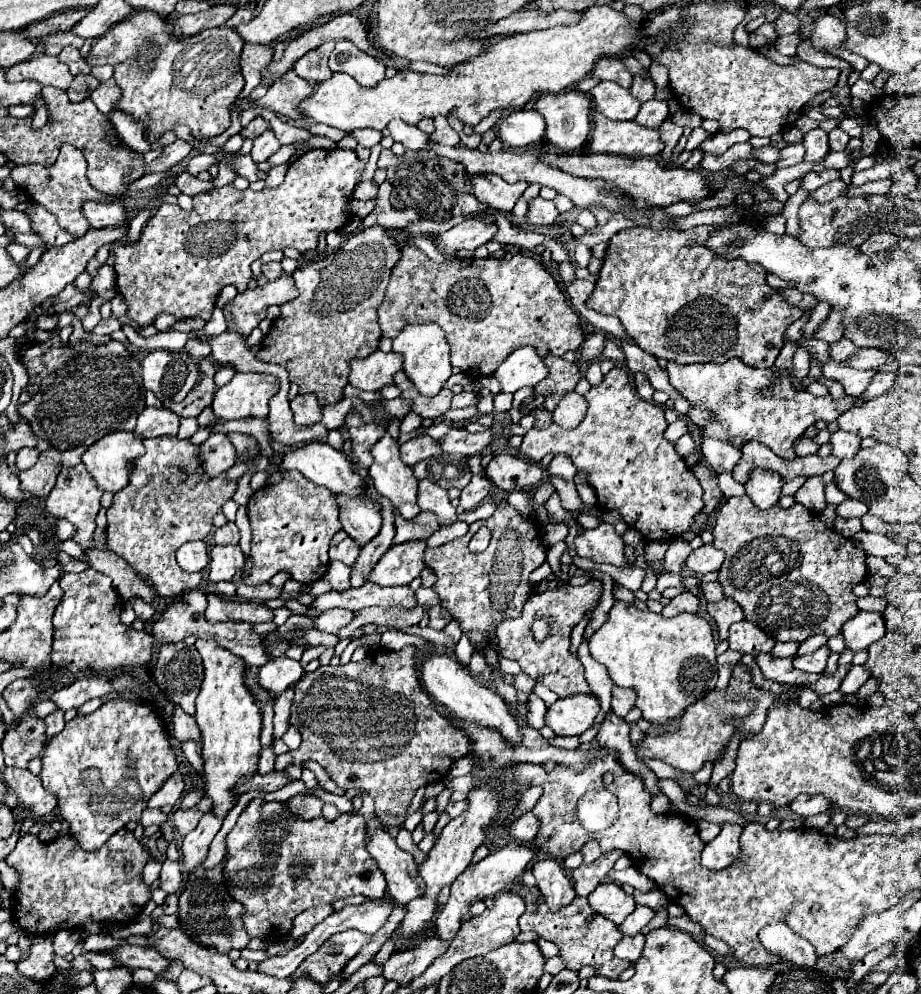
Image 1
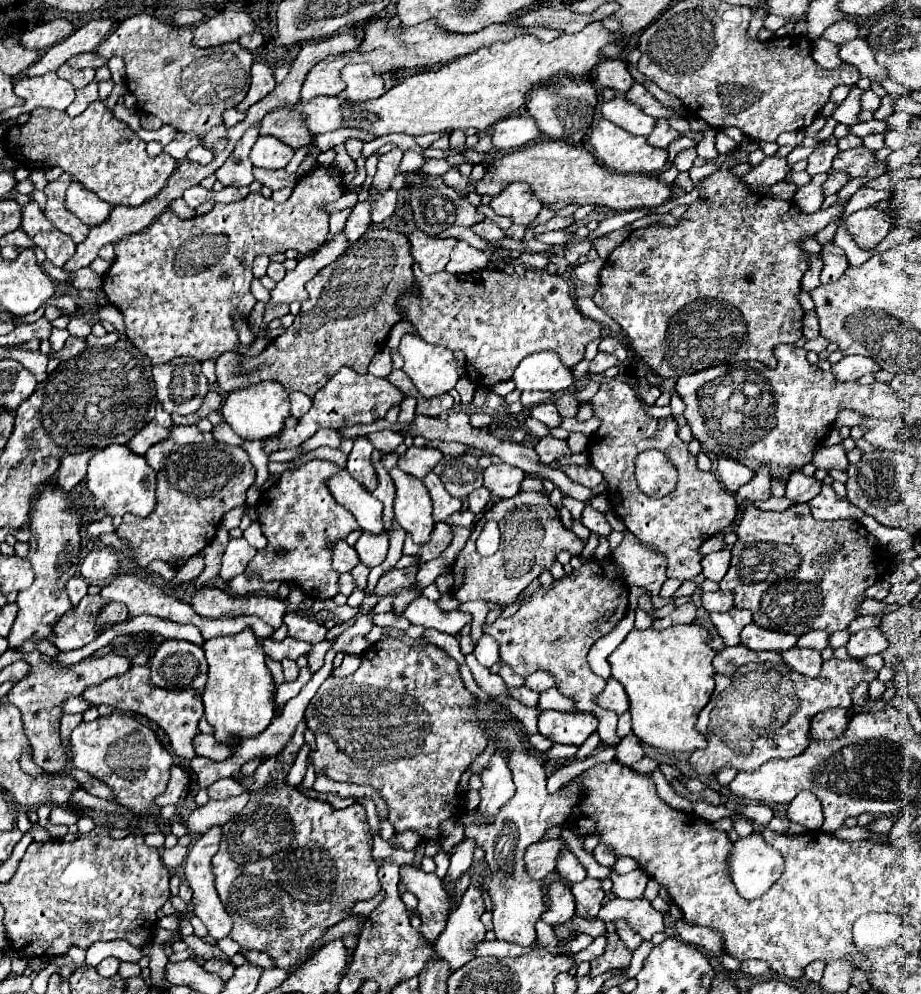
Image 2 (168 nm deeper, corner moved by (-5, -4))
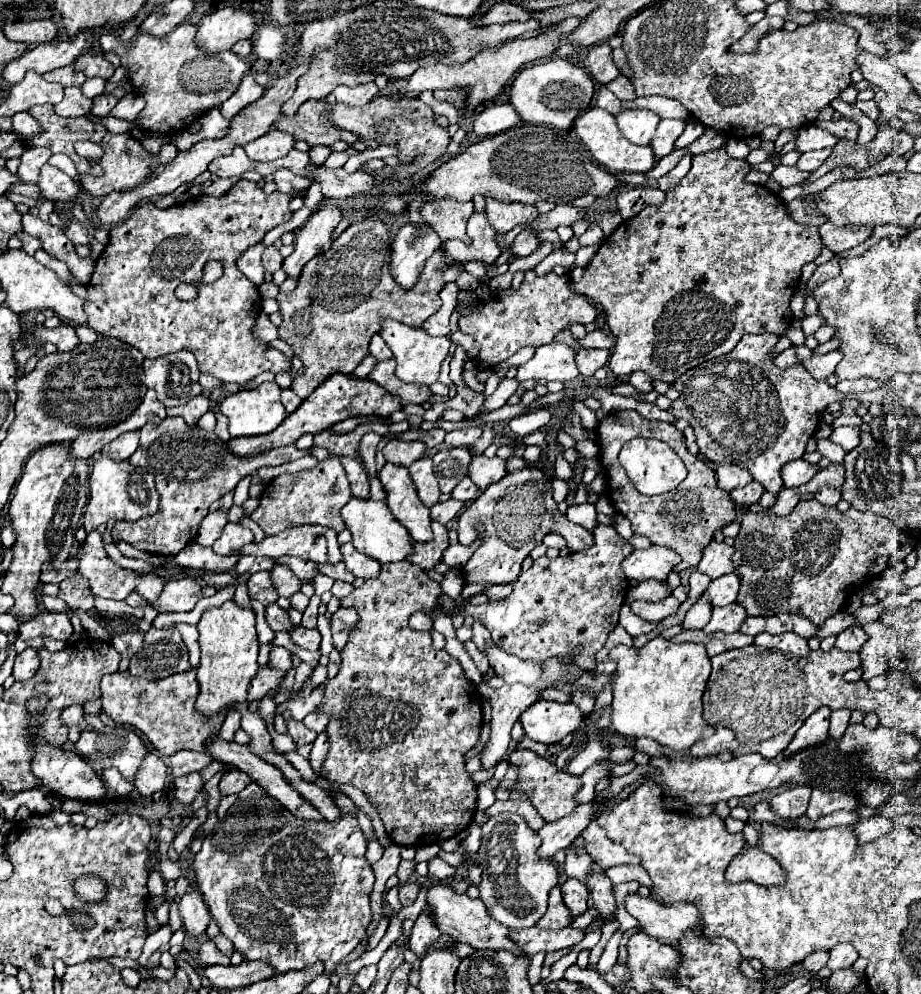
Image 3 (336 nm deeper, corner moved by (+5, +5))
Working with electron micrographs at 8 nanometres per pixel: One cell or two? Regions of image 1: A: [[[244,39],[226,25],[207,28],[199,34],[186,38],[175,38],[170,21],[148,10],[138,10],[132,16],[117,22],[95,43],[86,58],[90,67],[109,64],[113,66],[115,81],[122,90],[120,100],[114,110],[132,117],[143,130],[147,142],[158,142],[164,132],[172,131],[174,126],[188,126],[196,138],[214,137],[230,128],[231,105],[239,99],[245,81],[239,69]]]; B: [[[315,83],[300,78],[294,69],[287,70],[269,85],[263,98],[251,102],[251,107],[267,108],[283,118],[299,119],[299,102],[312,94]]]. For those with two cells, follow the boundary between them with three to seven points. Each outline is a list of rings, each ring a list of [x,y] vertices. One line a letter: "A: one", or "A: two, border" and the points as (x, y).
A: one
B: one

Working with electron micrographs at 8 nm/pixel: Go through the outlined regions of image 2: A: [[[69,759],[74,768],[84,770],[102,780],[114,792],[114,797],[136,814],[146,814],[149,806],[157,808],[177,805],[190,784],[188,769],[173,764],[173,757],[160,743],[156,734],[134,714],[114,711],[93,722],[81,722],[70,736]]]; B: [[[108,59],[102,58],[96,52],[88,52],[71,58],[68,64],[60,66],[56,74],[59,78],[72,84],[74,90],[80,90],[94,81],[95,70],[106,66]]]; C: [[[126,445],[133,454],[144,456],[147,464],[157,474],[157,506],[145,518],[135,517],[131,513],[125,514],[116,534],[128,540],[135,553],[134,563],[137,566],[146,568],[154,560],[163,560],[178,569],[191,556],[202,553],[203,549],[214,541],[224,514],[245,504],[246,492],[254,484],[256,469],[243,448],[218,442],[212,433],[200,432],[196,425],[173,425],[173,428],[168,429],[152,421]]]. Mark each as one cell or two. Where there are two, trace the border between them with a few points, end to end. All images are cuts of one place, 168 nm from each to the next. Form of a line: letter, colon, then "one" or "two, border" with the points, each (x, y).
A: two, border (174, 765), (169, 770), (165, 789), (154, 798), (154, 805)
B: two, border (68, 62), (75, 68), (89, 67), (94, 71)
C: two, border (170, 429), (167, 437), (158, 441), (143, 455)

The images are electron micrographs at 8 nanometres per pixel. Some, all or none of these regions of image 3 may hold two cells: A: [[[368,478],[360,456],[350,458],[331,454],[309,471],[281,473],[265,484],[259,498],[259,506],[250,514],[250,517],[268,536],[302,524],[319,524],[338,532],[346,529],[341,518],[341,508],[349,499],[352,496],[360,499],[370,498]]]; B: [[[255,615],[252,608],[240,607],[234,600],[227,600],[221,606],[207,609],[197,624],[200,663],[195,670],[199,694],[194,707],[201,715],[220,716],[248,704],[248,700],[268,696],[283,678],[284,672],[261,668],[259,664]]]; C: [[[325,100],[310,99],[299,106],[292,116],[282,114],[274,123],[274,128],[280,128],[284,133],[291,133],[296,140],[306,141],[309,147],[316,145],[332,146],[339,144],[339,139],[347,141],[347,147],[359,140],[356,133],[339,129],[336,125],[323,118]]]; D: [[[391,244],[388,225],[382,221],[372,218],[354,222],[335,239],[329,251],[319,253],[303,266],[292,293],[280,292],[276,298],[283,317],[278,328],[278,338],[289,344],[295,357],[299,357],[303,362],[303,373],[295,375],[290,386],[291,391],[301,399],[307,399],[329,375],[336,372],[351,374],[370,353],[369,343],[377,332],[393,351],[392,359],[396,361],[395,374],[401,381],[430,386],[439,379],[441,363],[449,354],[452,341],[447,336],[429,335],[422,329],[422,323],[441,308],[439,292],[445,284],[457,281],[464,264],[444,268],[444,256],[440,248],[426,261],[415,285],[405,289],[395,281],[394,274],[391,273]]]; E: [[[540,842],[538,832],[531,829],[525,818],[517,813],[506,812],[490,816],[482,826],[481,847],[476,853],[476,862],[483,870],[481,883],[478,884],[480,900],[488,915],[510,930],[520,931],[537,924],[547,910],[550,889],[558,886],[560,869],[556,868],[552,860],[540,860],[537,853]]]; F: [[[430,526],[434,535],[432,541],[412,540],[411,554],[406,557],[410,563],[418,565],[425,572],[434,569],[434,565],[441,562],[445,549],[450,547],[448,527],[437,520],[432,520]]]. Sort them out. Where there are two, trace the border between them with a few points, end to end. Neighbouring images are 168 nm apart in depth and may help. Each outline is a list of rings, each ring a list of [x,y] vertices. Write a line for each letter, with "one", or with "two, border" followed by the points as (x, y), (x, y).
A: two, border (339, 457), (338, 459), (346, 475), (352, 495)
B: two, border (261, 668), (249, 685), (249, 699)
C: one
D: two, border (421, 328), (393, 318), (387, 318), (381, 323), (378, 331)
E: one
F: one

